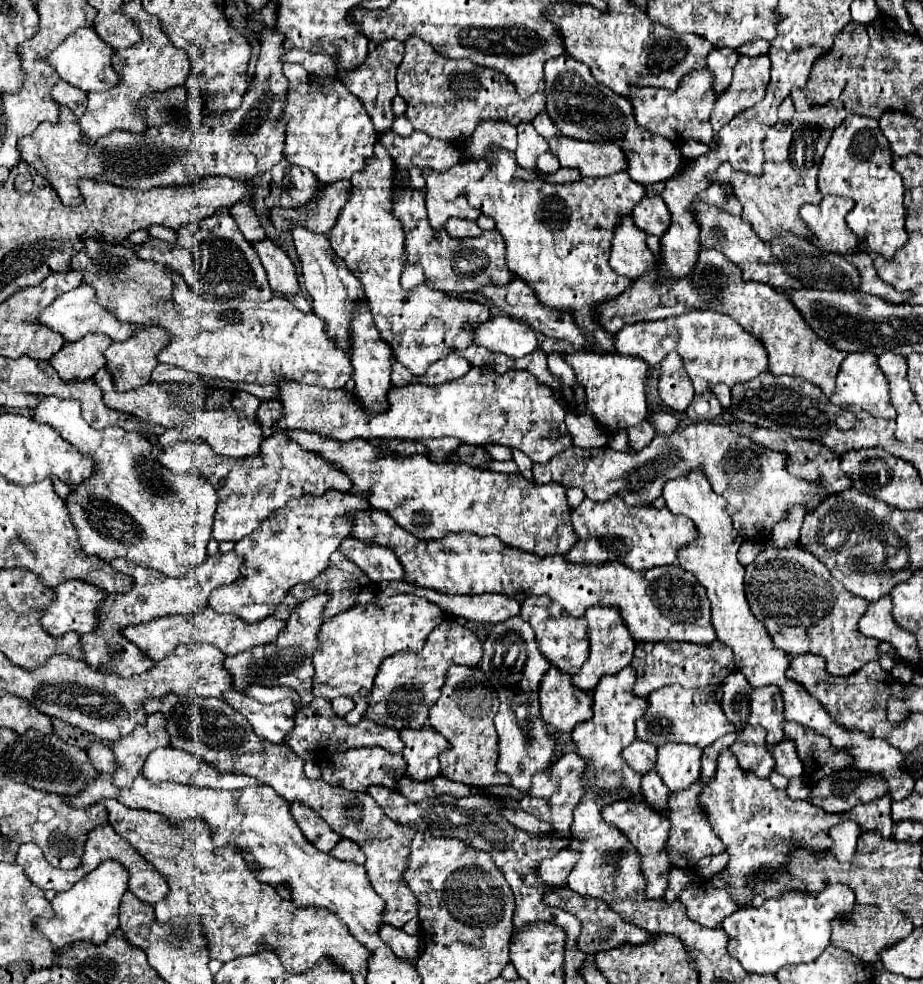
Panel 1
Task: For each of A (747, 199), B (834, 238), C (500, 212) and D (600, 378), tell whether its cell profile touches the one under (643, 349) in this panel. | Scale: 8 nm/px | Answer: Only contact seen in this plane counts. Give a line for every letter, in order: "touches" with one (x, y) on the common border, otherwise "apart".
A: apart
B: apart
C: touches (615, 344)
D: touches (633, 356)

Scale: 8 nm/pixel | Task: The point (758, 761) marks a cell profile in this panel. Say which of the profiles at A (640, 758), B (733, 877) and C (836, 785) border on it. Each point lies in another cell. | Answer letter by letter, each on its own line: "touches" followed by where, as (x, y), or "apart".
A: apart
B: touches (745, 771)
C: apart

